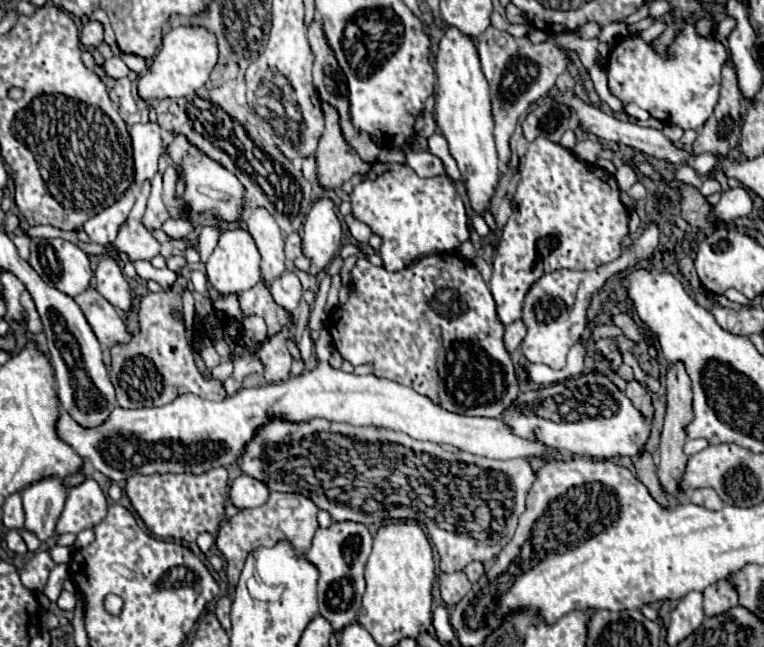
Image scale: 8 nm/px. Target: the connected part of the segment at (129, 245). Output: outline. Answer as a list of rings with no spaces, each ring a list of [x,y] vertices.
[[[148,185],[142,187],[142,195],[136,199],[128,219],[120,225],[116,241],[112,243],[120,253],[126,253],[130,261],[150,261],[154,255],[160,253],[160,243],[152,237],[152,233],[140,223],[148,199]]]

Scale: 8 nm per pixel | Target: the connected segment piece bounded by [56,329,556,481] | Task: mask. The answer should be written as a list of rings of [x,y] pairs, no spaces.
[[[322,329],[315,342],[318,365],[284,383],[258,389],[240,389],[236,395],[226,397],[224,401],[206,401],[198,395],[188,393],[180,395],[168,405],[154,409],[116,407],[110,413],[110,419],[98,427],[82,427],[70,419],[68,411],[60,411],[56,421],[56,435],[112,481],[126,481],[136,473],[202,473],[220,465],[228,467],[240,457],[254,431],[274,415],[296,423],[324,417],[328,421],[346,421],[350,425],[388,427],[420,441],[454,445],[460,451],[490,459],[550,461],[556,457],[556,451],[548,453],[544,443],[514,435],[514,431],[510,431],[510,427],[506,427],[506,423],[500,419],[450,413],[432,403],[428,397],[418,395],[410,387],[374,375],[358,377],[334,369],[328,363],[328,356],[333,350],[330,333]]]

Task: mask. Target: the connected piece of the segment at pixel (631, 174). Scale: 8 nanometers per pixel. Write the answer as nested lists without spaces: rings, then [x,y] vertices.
[[[624,163],[624,165],[620,165],[618,167],[618,171],[616,171],[616,181],[618,181],[618,187],[622,189],[622,191],[628,191],[638,179],[636,179],[636,169],[630,165],[630,163]]]

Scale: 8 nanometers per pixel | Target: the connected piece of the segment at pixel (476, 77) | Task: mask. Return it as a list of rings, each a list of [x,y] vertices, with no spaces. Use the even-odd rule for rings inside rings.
[[[446,27],[436,55],[436,125],[450,145],[450,155],[456,159],[464,177],[464,187],[476,215],[484,215],[496,195],[500,181],[500,161],[492,137],[492,111],[486,77],[480,69],[480,59],[474,39],[462,35],[458,29]]]

